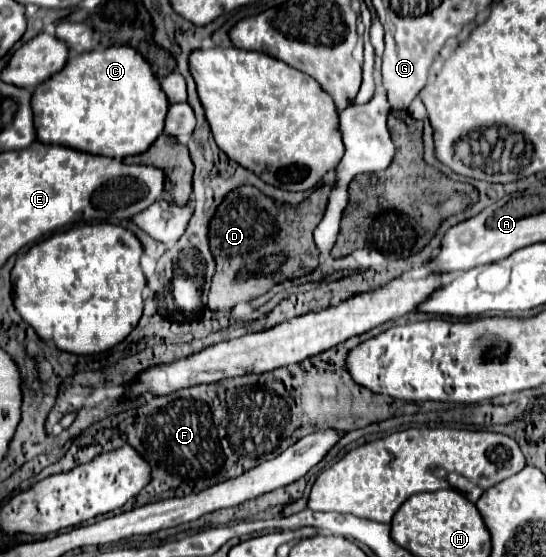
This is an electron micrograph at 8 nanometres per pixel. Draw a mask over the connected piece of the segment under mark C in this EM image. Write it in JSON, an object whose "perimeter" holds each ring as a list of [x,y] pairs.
{"perimeter":[[[108,47],[104,51],[88,51],[66,61],[64,69],[32,91],[32,113],[36,141],[46,145],[64,145],[76,151],[102,157],[128,157],[144,153],[164,129],[168,99],[164,97],[148,61],[132,47]]]}

